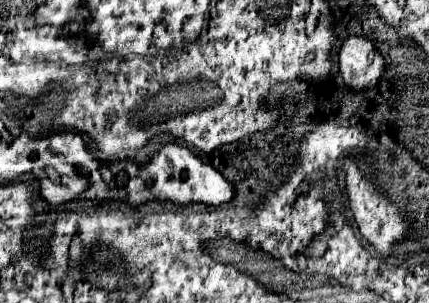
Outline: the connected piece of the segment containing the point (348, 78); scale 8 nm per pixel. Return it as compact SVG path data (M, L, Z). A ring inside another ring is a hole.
M348 36L338 52L338 60L344 84L352 90L374 88L382 78L384 58L376 52L374 60L374 46L366 38Z

